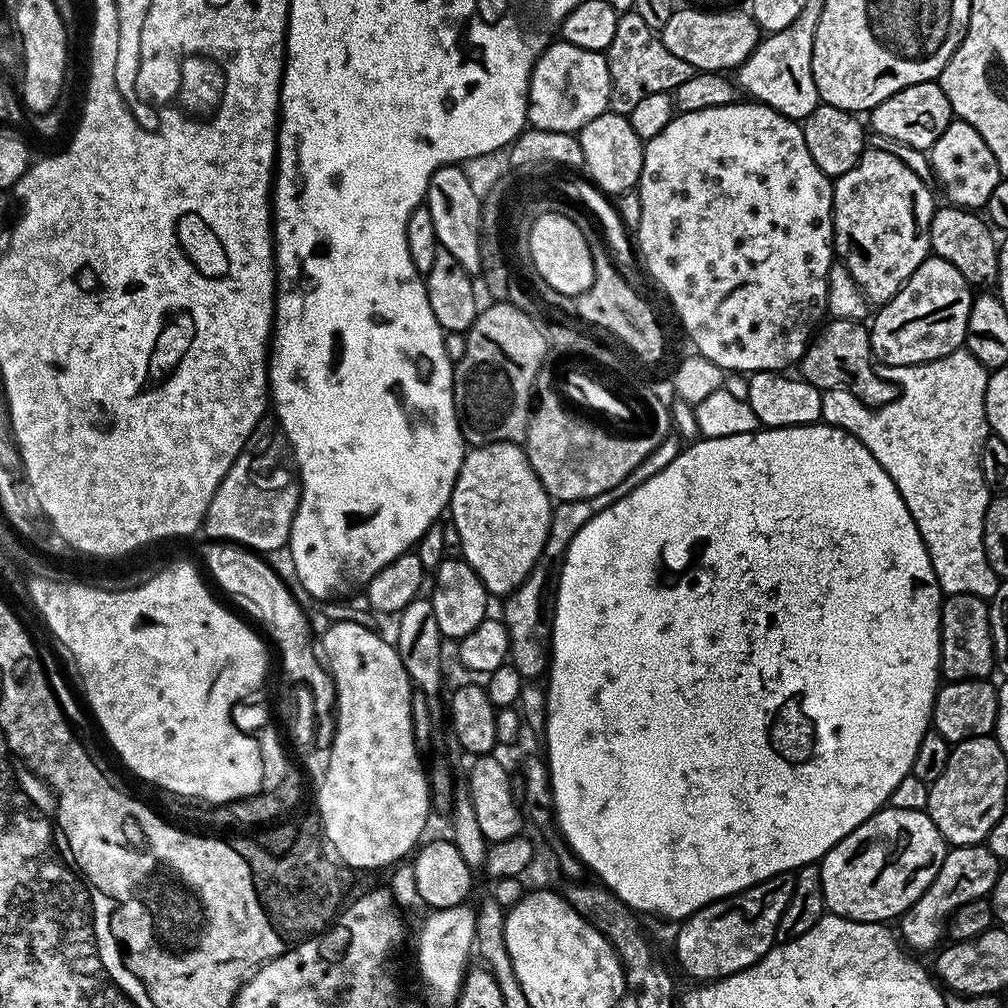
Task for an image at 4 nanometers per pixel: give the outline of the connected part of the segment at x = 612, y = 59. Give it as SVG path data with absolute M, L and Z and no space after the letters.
M621 12L618 18L618 26L614 29L614 42L606 49L608 69L610 70L610 98L608 106L611 111L619 116L627 116L646 98L646 94L658 94L659 92L673 93L686 78L690 78L694 69L682 58L674 58L670 50L658 35L657 29L646 26L642 18L635 12Z

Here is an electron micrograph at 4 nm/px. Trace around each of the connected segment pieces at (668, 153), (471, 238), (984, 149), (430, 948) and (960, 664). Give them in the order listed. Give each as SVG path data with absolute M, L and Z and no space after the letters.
M737 102L710 110L694 110L673 115L662 134L646 141L638 185L642 218L638 227L634 229L634 236L640 243L640 256L644 259L649 274L660 283L661 290L668 295L673 310L680 315L680 320L684 323L693 346L696 347L694 349L700 356L718 365L728 374L751 374L758 371L783 373L791 364L792 367L799 365L828 311L828 271L834 263L833 181L826 174L822 174L818 166L814 166L814 158L810 158L810 150L806 150L803 127L797 121L767 108L765 104L744 103L748 104Z
M444 164L430 178L430 186L426 197L426 206L430 210L430 218L434 218L434 234L436 243L441 248L450 250L462 266L470 274L479 273L482 262L482 246L480 245L480 210L482 200L473 193L466 174L460 166Z
M953 118L942 130L938 142L930 149L930 159L932 162L932 175L944 187L944 192L949 196L951 203L958 208L969 210L980 210L987 205L990 194L994 191L994 186L1002 178L998 158L994 158L994 150L986 146L982 134L970 126L970 122Z
M461 906L432 910L427 914L429 916L421 922L420 933L416 936L416 964L429 994L438 1003L452 1006L460 999L464 977L470 968L467 956L476 943L476 913L471 907Z
M958 594L945 595L940 606L940 675L945 681L953 680L986 680L996 668L996 651L992 627L988 617L989 601L983 596Z

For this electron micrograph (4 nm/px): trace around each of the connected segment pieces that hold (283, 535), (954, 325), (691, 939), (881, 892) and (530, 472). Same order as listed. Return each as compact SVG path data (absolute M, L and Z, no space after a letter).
M258 426L252 431L252 437L248 440L248 445L243 448L238 454L238 458L234 462L234 466L230 466L230 470L226 474L226 478L222 478L222 482L218 486L218 490L214 494L214 498L210 502L207 514L204 515L204 523L202 525L203 535L208 535L207 539L212 542L231 542L233 544L239 544L257 554L265 554L264 552L276 552L279 548L283 549L288 542L288 535L292 529L292 519L296 513L296 507L300 501L300 481L294 475L293 469L288 468L280 461L280 448L272 440L264 440L268 436L268 432L264 429L264 426Z
M928 255L918 270L910 274L898 294L879 305L877 312L880 313L871 317L868 337L873 357L881 365L893 368L925 364L951 352L961 351L968 333L973 295L972 285L962 278L962 274L958 274L955 266L950 266L950 262L941 256Z
M792 874L774 876L735 896L716 900L687 917L676 932L676 960L681 970L696 980L692 982L711 982L757 964L777 943L778 922L786 902L790 902L795 881Z
M885 806L862 822L849 836L839 840L819 861L824 907L831 915L843 915L848 920L871 924L895 921L928 889L930 882L934 882L938 870L942 870L944 855L948 850L949 845L938 826L934 826L928 817L927 811L898 810Z
M481 444L473 447L467 453L460 467L460 473L456 479L456 485L452 491L452 498L450 501L450 516L452 512L452 520L450 520L451 527L458 530L458 538L460 539L460 552L463 560L470 565L471 568L478 574L478 578L482 578L484 588L487 590L489 597L506 598L514 592L518 586L522 586L522 582L530 574L530 570L534 570L534 566L538 562L538 558L542 554L542 546L546 546L546 534L550 530L550 518L552 517L552 510L554 504L550 499L548 492L542 486L540 479L534 474L534 470L528 461L528 453L519 444Z

